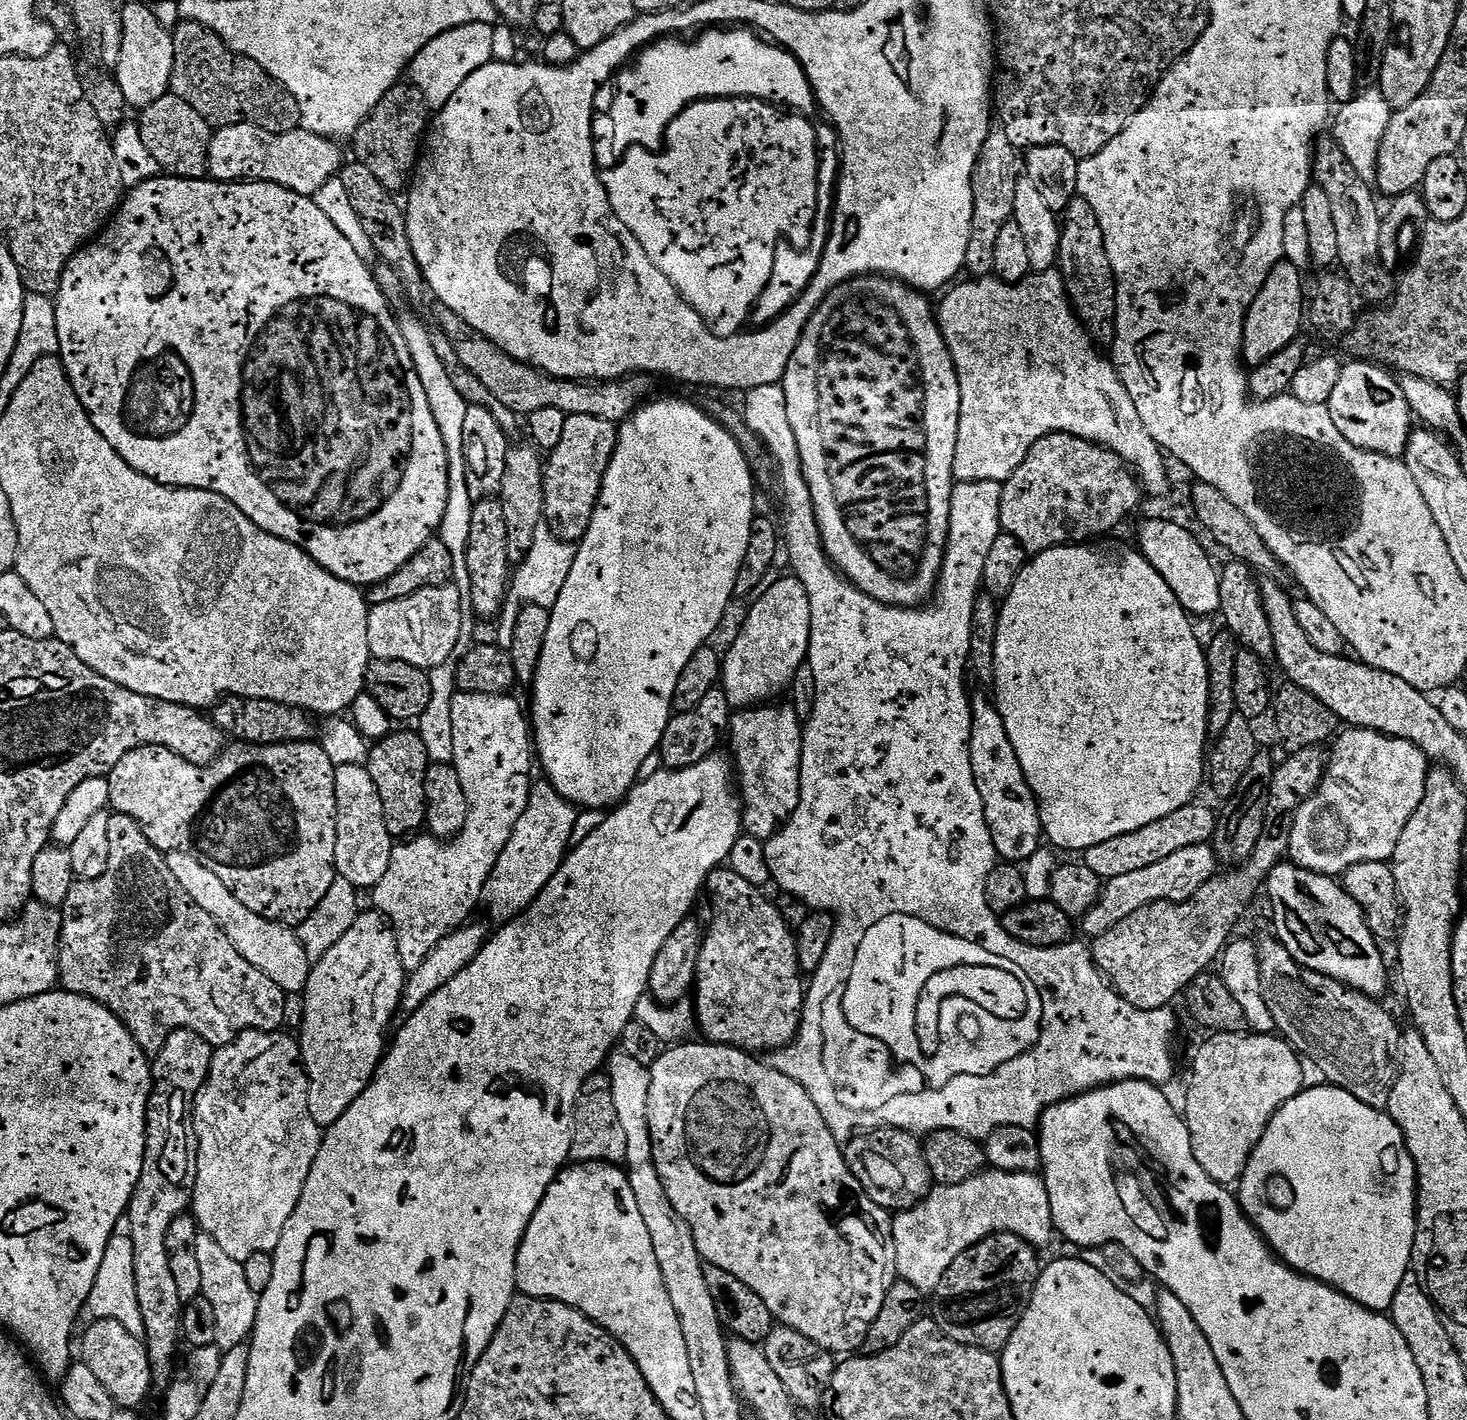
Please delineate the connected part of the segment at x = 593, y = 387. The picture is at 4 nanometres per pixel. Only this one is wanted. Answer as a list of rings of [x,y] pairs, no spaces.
[[[441,307],[436,320],[439,331],[450,338],[454,350],[458,353],[458,362],[474,374],[474,378],[482,381],[482,386],[502,402],[517,417],[526,418],[534,410],[546,410],[549,406],[554,406],[554,410],[562,410],[565,416],[574,414],[590,414],[590,418],[606,418],[606,422],[617,426],[629,420],[633,414],[640,409],[640,405],[645,403],[653,395],[653,377],[648,374],[637,374],[634,376],[623,376],[621,380],[602,380],[599,382],[585,382],[583,380],[563,380],[557,376],[546,376],[538,368],[532,368],[528,364],[518,362],[510,358],[490,338],[478,334],[474,326],[462,322],[454,310]]]

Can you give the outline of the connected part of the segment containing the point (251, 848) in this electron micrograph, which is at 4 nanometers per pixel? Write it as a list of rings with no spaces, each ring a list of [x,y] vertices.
[[[232,742],[225,747],[224,751],[220,753],[220,757],[214,762],[201,765],[186,762],[186,758],[182,758],[178,754],[174,754],[174,750],[166,750],[162,746],[142,746],[138,750],[130,750],[130,754],[126,754],[126,758],[122,758],[122,762],[118,762],[118,766],[114,766],[114,770],[108,773],[106,777],[110,786],[108,803],[112,812],[121,812],[126,814],[126,818],[134,818],[134,822],[138,822],[142,834],[146,834],[146,838],[150,838],[150,842],[158,851],[165,854],[181,852],[198,858],[198,862],[202,862],[202,866],[206,866],[206,870],[214,870],[214,874],[218,874],[218,878],[222,878],[222,882],[226,882],[226,886],[232,891],[234,898],[238,898],[238,902],[242,902],[242,906],[246,906],[246,910],[254,910],[254,914],[258,914],[262,918],[285,924],[286,927],[296,930],[299,929],[302,922],[306,922],[306,918],[310,918],[314,906],[318,906],[318,902],[322,902],[326,890],[330,890],[330,886],[334,886],[334,882],[338,879],[336,859],[334,858],[334,846],[338,838],[336,770],[336,765],[330,762],[326,750],[318,742],[301,742],[299,744]]]

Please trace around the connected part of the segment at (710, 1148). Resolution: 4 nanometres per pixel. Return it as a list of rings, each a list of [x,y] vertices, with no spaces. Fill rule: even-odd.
[[[680,1042],[675,1046],[665,1047],[665,1052],[650,1064],[650,1138],[654,1146],[654,1162],[674,1210],[678,1210],[678,1214],[682,1214],[682,1218],[690,1226],[701,1258],[726,1270],[726,1274],[734,1274],[734,1278],[742,1278],[742,1282],[746,1282],[746,1286],[750,1286],[750,1290],[754,1290],[754,1294],[758,1294],[758,1298],[762,1298],[766,1306],[770,1306],[773,1321],[785,1328],[798,1330],[798,1334],[806,1334],[810,1342],[818,1342],[818,1346],[822,1346],[827,1352],[859,1353],[874,1318],[878,1318],[878,1310],[882,1310],[882,1302],[886,1302],[890,1286],[898,1278],[892,1216],[888,1209],[875,1204],[870,1194],[866,1194],[862,1182],[854,1178],[844,1157],[841,1141],[836,1139],[830,1126],[826,1126],[824,1116],[818,1106],[814,1106],[810,1094],[806,1094],[801,1084],[774,1070],[771,1063],[764,1061],[763,1064],[760,1061],[763,1059],[742,1048],[711,1042],[692,1043]]]

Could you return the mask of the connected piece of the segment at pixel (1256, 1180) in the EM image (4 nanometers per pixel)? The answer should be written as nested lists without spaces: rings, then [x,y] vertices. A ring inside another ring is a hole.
[[[1335,1086],[1324,1088],[1305,1087],[1290,1102],[1283,1104],[1270,1118],[1266,1126],[1266,1134],[1262,1134],[1262,1142],[1254,1146],[1250,1154],[1250,1162],[1246,1162],[1246,1170],[1238,1181],[1238,1199],[1253,1226],[1264,1235],[1265,1242],[1285,1264],[1309,1276],[1336,1288],[1346,1294],[1354,1302],[1372,1312],[1387,1313],[1394,1302],[1394,1294],[1398,1294],[1398,1286],[1402,1286],[1402,1278],[1412,1268],[1412,1251],[1416,1248],[1416,1166],[1408,1149],[1408,1142],[1400,1127],[1389,1116],[1387,1111],[1366,1106],[1366,1102],[1358,1102],[1354,1094]]]

